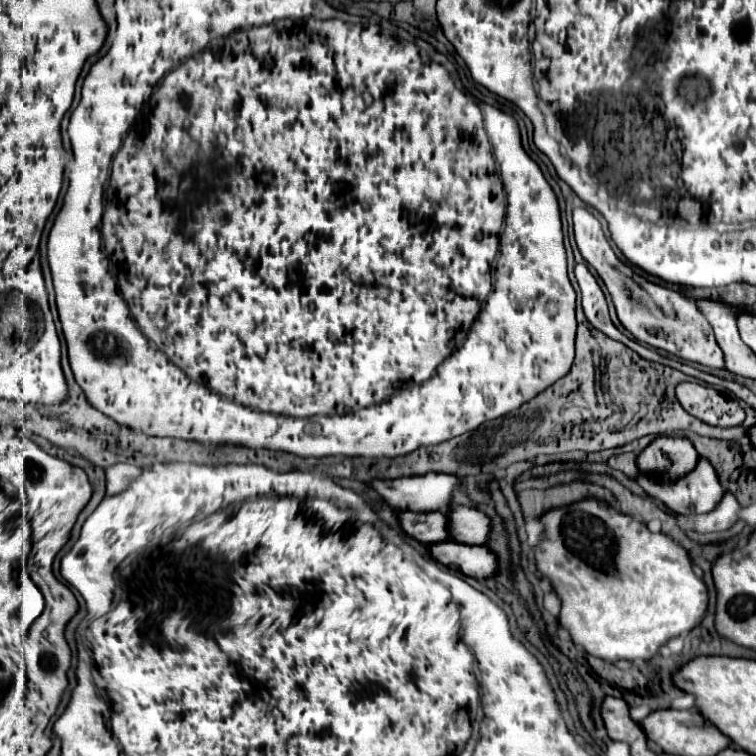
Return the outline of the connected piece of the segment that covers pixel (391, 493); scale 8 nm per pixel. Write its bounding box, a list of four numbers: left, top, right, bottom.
[372,474,458,512]

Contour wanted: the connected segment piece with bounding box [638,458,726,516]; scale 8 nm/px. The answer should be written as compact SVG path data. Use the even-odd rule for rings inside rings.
M700 458L698 466L684 478L680 478L678 482L674 484L660 484L660 482L652 482L652 478L646 478L644 474L638 476L638 484L652 496L652 498L658 498L660 502L664 502L674 514L708 514L712 512L718 502L724 498L726 490L720 486L720 480L718 480L718 474L716 470L712 470L712 464L706 460L706 458Z

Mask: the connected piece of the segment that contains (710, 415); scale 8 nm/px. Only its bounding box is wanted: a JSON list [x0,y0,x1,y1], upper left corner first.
[676,382,746,428]

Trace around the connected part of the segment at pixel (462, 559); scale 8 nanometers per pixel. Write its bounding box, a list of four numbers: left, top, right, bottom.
[430,540,498,580]

